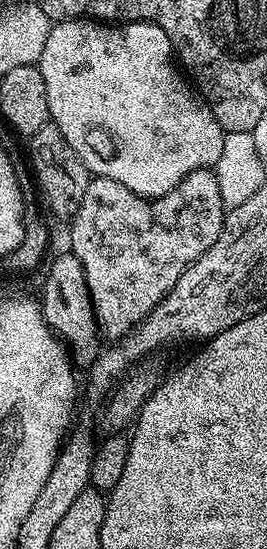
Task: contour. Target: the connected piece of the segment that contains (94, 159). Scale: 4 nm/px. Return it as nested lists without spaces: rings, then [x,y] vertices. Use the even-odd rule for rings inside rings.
[[[72,18],[70,22],[56,22],[49,32],[49,40],[45,40],[45,52],[41,52],[41,60],[37,65],[41,76],[45,76],[45,96],[49,100],[50,121],[54,122],[57,128],[61,128],[61,136],[69,140],[69,148],[73,148],[77,156],[81,156],[87,169],[96,178],[117,180],[117,184],[125,184],[125,188],[129,188],[135,194],[140,194],[142,198],[160,198],[169,193],[181,180],[185,180],[189,172],[214,167],[215,161],[221,156],[225,132],[221,124],[217,124],[211,107],[192,89],[188,79],[181,73],[173,57],[169,36],[157,24],[152,22],[104,24],[102,21],[86,18]]]

